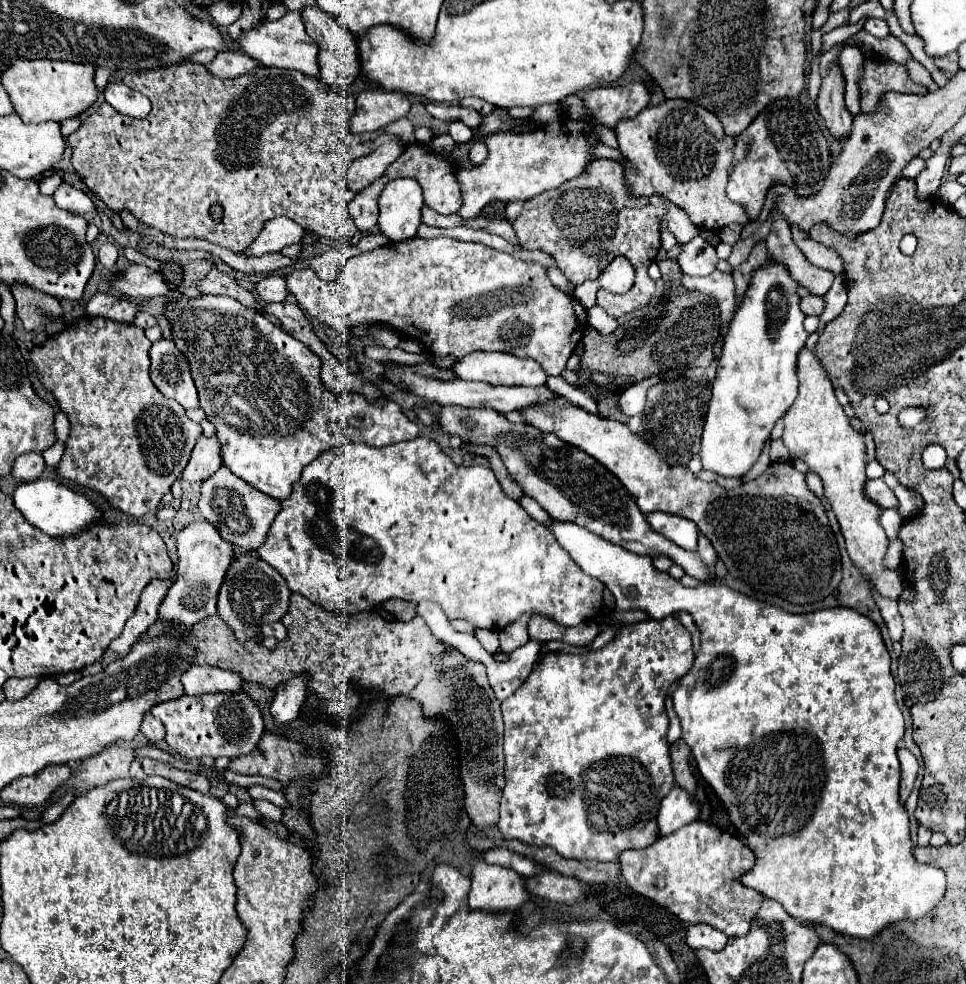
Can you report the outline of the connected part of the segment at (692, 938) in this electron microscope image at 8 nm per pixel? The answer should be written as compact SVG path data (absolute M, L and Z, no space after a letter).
M692 924L686 932L686 942L690 948L708 948L708 950L720 950L724 948L728 936L708 924Z

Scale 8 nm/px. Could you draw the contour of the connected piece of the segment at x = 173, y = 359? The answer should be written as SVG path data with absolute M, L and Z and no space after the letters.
M162 338L154 342L150 348L150 362L150 378L166 398L174 398L186 410L198 408L198 394L190 376L188 360L172 340Z

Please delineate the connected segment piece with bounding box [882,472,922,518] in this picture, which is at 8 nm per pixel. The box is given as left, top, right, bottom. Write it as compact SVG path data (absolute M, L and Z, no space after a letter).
M886 472L882 478L884 478L884 482L888 484L888 488L890 488L890 490L896 494L896 498L898 498L896 512L898 512L900 516L906 518L906 516L916 516L916 514L922 512L922 500L920 500L920 494L918 494L918 492L904 488L904 486L896 480L896 476L892 476L890 472Z

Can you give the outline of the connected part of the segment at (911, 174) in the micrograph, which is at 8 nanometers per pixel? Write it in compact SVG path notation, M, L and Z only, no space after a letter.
M916 156L916 158L912 158L912 160L902 168L902 172L898 174L898 178L916 178L916 176L924 170L924 166L926 166L926 160L920 158L920 156Z

